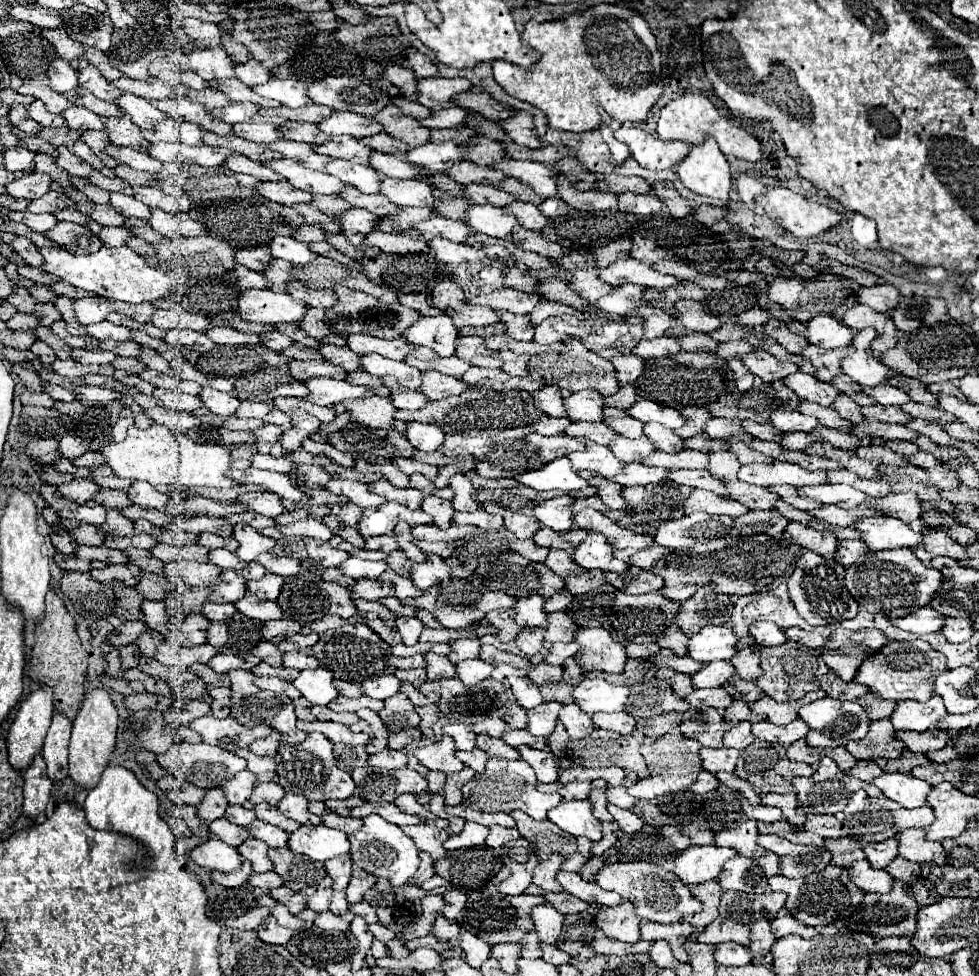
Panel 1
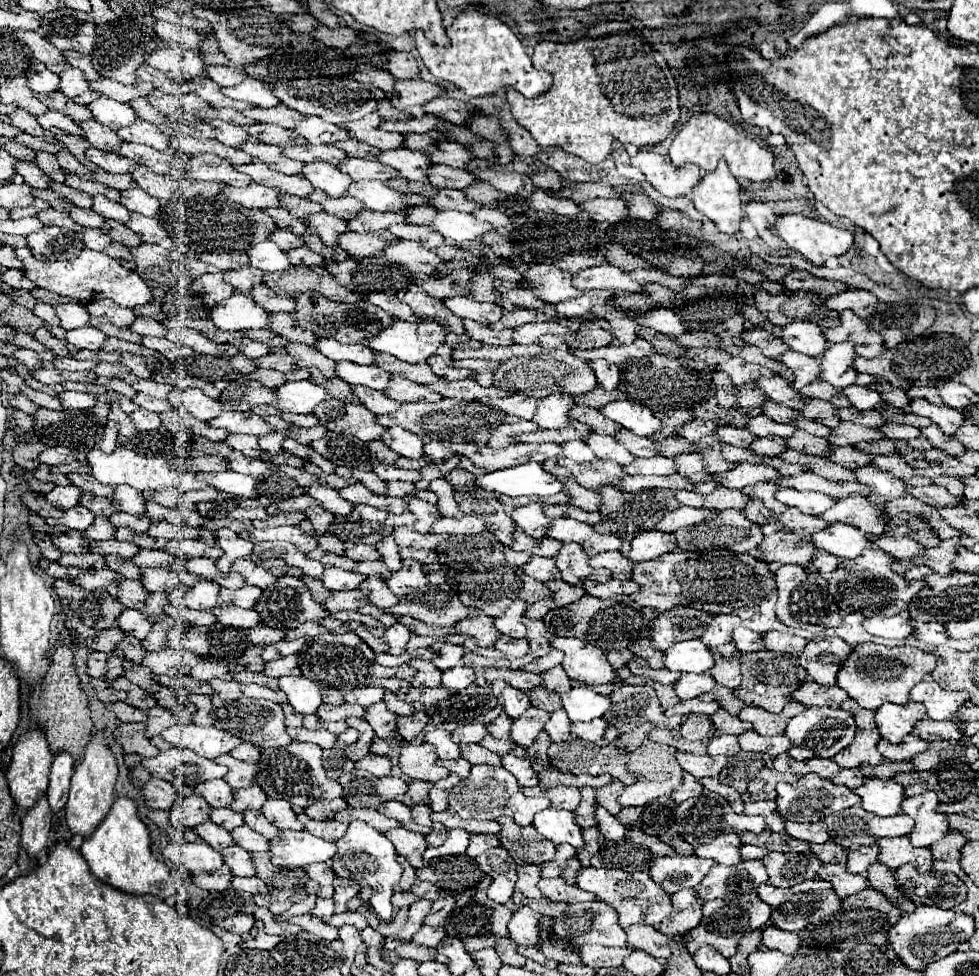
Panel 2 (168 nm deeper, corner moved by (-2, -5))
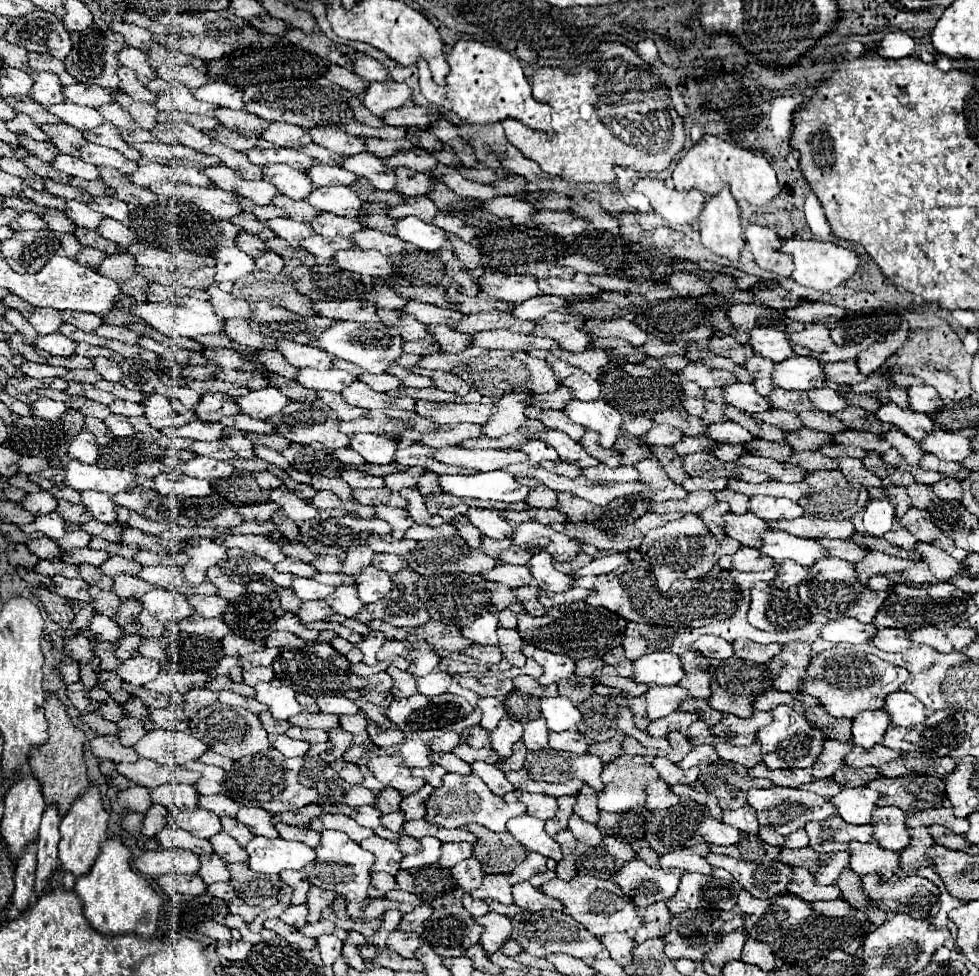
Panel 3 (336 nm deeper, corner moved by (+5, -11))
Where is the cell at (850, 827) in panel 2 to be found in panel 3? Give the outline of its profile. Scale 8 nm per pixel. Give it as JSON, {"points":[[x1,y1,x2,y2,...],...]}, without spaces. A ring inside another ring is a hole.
{"points":[[838,816,820,820,820,822,810,822,804,826,804,830,810,838,810,848,814,848,816,852,846,850,852,840,874,842,874,826,872,824,854,826]]}

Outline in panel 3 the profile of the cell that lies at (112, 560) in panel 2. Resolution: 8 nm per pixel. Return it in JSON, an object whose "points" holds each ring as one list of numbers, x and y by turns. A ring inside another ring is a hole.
{"points":[[80,564,80,576,82,580,86,580,90,586,98,586,102,590,112,590,114,588,114,580,106,574,100,574,98,572,98,566,92,566,92,564]]}

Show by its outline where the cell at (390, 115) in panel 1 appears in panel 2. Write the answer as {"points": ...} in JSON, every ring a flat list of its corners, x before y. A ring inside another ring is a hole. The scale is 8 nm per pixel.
{"points":[[377,112,367,114,355,122,345,122,341,128,347,130,355,140,365,142,369,146,375,146,379,150,393,150,393,148,403,146,403,134,385,132,381,128,381,118]]}

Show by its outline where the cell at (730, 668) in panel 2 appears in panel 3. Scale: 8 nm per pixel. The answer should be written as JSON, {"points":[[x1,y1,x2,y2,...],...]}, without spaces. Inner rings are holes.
{"points":[[696,670,696,672,688,672,688,676,680,682,680,686,688,688,688,696,694,698,708,698,710,692,710,674,704,670]]}

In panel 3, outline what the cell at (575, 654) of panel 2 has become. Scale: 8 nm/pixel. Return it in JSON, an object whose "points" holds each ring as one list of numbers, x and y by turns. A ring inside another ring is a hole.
{"points":[[524,644,522,652,524,652,524,656,534,658,538,664,544,666,544,674,542,674,542,678,538,678,538,682,544,684,544,686,552,684,552,682,576,678,576,674,574,674,576,664,566,654,554,654,554,652,542,650,542,648,534,646,534,644]]}

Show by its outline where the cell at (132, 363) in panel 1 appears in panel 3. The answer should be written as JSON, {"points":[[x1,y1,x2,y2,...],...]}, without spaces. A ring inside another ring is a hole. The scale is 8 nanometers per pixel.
{"points":[[70,370,64,380,68,382,82,382,82,384,96,384,98,380,102,380,102,376,96,370]]}

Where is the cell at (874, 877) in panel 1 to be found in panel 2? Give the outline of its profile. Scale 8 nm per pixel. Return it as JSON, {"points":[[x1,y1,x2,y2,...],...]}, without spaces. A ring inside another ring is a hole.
{"points":[[823,864,821,870,817,872,819,880,827,880,833,886,833,892,841,898,841,896,851,896,857,894,861,888,867,888,867,880,865,876,855,876,849,874,845,870,845,866,841,864]]}

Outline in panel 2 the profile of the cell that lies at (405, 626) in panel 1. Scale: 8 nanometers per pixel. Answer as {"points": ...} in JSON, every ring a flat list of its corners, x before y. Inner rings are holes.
{"points":[[393,624,391,628,385,630,385,640,387,640,387,644,389,644,387,652,393,654,393,656,403,654,403,652,405,652,405,644,407,644,409,638,411,638,411,630,409,630,407,626,403,626,403,624]]}

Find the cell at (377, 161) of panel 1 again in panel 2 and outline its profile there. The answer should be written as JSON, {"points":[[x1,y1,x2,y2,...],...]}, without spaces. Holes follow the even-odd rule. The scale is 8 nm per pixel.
{"points":[[347,158,337,166,343,174,349,174,353,180,363,180,363,178,375,178,375,180,389,180,393,178,393,168,383,166,379,162,369,162,363,158]]}

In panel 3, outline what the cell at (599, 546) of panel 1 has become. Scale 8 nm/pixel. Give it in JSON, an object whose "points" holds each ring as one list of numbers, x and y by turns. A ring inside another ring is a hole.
{"points":[[534,552,530,558,530,570,542,590,564,592,574,586,572,576,556,570,554,558,548,552]]}

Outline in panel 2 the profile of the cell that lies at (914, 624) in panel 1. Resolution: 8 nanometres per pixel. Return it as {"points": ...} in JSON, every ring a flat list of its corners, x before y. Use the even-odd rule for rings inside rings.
{"points":[[895,614,895,616,871,616,863,620,863,630,871,636,879,636,879,638,909,638,913,628,909,624,909,616,907,614]]}

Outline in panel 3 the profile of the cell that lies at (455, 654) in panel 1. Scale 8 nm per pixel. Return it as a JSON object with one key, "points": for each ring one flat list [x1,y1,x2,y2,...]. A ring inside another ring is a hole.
{"points":[[412,650,408,656,410,674,424,676,428,672,440,670,440,656,434,650]]}

